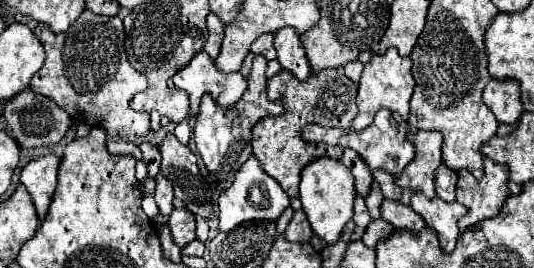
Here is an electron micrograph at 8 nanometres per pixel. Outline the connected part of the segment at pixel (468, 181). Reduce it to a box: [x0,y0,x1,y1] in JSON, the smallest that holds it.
[456,158,510,230]

